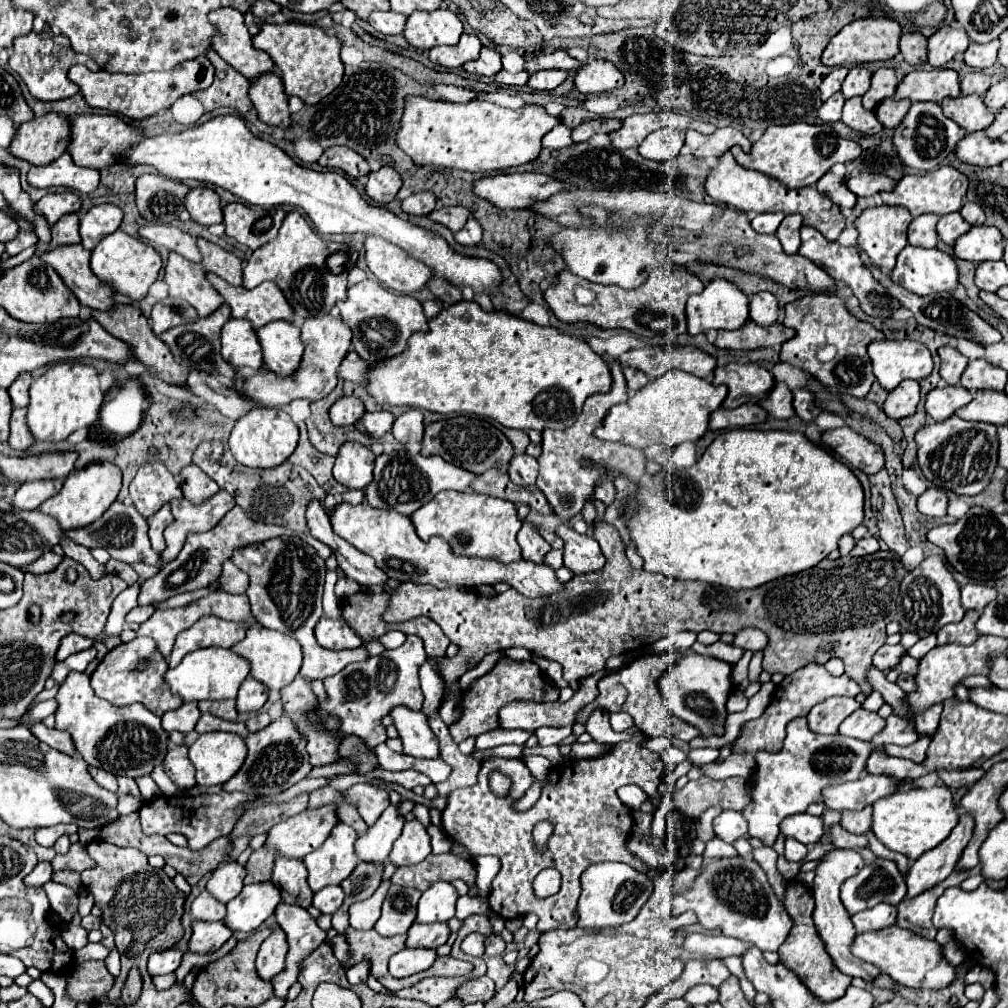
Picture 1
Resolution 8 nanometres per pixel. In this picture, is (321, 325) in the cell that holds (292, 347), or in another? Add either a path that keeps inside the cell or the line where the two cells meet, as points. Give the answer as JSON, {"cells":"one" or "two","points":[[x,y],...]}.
{"cells":"two","points":[[265,367],[268,370],[275,372],[275,375],[278,375],[282,378],[289,378],[299,368],[304,353],[304,343],[301,341],[299,323]]}

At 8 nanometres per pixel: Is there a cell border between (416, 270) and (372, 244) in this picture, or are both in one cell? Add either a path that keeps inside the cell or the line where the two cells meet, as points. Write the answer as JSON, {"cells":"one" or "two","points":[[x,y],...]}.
{"cells":"one","points":[[389,263]]}

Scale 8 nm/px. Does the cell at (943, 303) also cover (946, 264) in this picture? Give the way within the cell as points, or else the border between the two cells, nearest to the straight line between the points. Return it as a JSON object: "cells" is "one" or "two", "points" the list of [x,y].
{"cells":"two","points":[[890,275],[895,285],[900,285],[903,289],[915,293],[915,295],[927,296],[938,292],[951,292]]}

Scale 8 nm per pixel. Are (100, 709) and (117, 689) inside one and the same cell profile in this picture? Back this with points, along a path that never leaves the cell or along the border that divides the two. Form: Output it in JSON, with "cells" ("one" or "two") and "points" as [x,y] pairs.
{"cells":"two","points":[[90,676],[90,684],[97,697],[106,699],[109,703],[119,707],[140,703],[151,713],[161,718]]}

